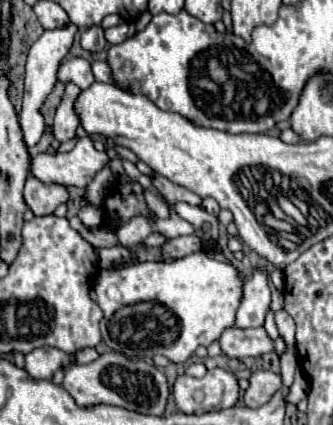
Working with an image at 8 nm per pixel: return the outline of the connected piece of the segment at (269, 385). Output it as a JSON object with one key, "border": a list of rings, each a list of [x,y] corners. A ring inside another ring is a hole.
{"border":[[[270,370],[254,372],[250,378],[250,386],[244,394],[244,402],[248,408],[260,408],[264,406],[264,402],[268,402],[268,398],[272,398],[272,394],[276,394],[276,390],[282,390],[280,374]]]}

